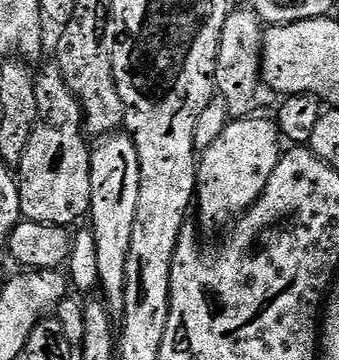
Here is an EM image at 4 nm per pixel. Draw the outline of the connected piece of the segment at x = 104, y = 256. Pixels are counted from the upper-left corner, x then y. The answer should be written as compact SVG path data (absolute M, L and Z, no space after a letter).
M122 131L99 140L90 154L90 178L92 199L88 221L96 239L100 293L111 314L121 315L124 311L128 247L132 247L132 223L136 223L136 199L140 199L140 159L134 140Z

